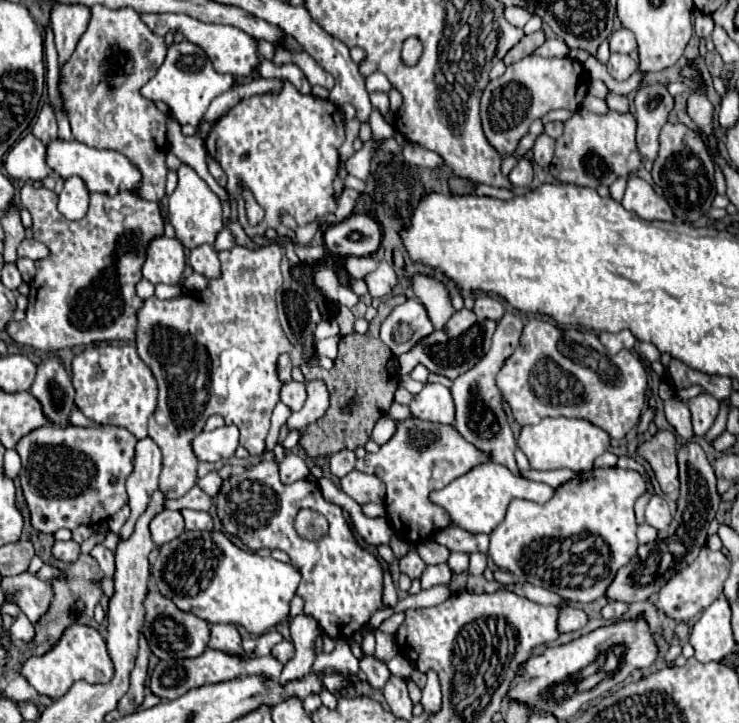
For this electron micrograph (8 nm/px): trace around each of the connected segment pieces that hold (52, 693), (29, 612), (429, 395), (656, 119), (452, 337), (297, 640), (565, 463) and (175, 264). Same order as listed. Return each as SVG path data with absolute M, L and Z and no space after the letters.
M86 627L86 629L90 631L90 635L64 635L62 633L60 641L50 651L46 651L40 657L26 659L26 663L22 665L22 675L40 695L58 699L70 689L74 681L80 681L80 679L88 683L110 681L110 677L114 675L114 663L110 661L110 655L106 651L106 641L100 635L100 631L96 631L94 627Z
M20 573L14 577L2 577L4 595L12 595L14 603L26 613L26 617L34 623L46 611L50 603L50 583L40 581L36 575Z
M426 383L424 389L414 395L410 411L416 419L452 425L454 423L454 403L450 389L440 383Z
M644 85L634 97L634 117L638 121L636 145L640 153L648 153L648 159L656 159L658 135L662 125L668 121L672 105L672 95L662 85Z
M468 309L456 311L446 323L446 331L434 331L430 337L422 339L410 353L398 357L398 373L404 377L406 373L410 373L410 369L414 369L416 363L422 363L432 373L456 379L464 371L472 369L490 351L494 331L496 331L494 321L478 321L478 317Z
M296 615L290 621L290 641L294 645L294 657L284 665L280 681L290 681L294 677L304 677L310 673L316 659L316 639L320 635L320 625L312 615Z
M546 417L538 425L524 425L518 437L518 447L530 461L532 469L550 471L550 469L572 469L576 473L590 471L596 457L608 451L610 437L608 433L586 421L586 419L568 419L568 417Z
M154 237L146 247L146 261L142 265L142 275L150 283L176 285L184 269L184 247L174 237Z

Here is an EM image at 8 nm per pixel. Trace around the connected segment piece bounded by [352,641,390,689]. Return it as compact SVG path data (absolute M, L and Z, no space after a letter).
M358 641L352 643L352 653L354 653L354 657L360 661L360 669L362 669L364 677L366 677L366 681L368 681L374 689L382 689L382 685L386 683L386 677L390 677L388 667L386 667L380 659L376 659L374 655L362 653L362 645L360 645Z

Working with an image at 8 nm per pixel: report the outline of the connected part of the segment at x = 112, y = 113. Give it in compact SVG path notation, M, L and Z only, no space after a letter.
M90 7L92 17L86 33L70 61L62 67L60 91L66 101L72 135L76 141L96 147L114 149L126 155L142 171L142 189L136 193L146 201L160 201L166 187L166 115L140 95L142 85L154 77L166 57L164 37L154 35L130 9Z

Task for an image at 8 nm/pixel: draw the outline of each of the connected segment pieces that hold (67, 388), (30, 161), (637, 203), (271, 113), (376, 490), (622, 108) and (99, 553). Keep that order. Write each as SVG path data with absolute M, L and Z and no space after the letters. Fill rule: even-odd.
M48 357L38 365L30 393L38 397L50 423L68 425L68 415L74 407L74 387L60 357Z
M30 133L10 150L4 167L16 181L42 181L52 175L46 163L46 147L38 139L30 139Z
M630 177L622 205L630 211L636 211L644 219L658 219L658 221L676 221L676 215L668 201L654 191L650 183L640 177Z
M284 83L278 93L264 93L264 95L252 95L248 99L238 101L228 113L224 113L214 127L210 129L204 147L210 157L214 157L224 173L228 175L228 191L238 201L238 221L244 227L248 235L264 233L268 227L274 227L280 233L280 215L288 213L296 219L300 227L306 223L332 213L336 209L334 189L332 181L338 171L338 149L344 141L344 113L338 105L334 105L330 99L322 99L316 95L302 95L292 83ZM248 189L258 205L264 209L264 219L252 227L246 217L246 203L242 197L242 191Z
M356 469L340 479L340 487L342 491L346 491L346 495L350 495L361 506L364 503L383 504L385 500L384 481L378 479L376 475L368 475Z
M608 91L606 105L608 105L612 111L618 111L618 113L626 113L626 111L628 111L628 99L626 99L624 95L614 93L614 91Z
M94 545L90 555L100 563L100 569L104 571L104 575L112 577L112 573L114 573L114 553L108 551L104 545Z

